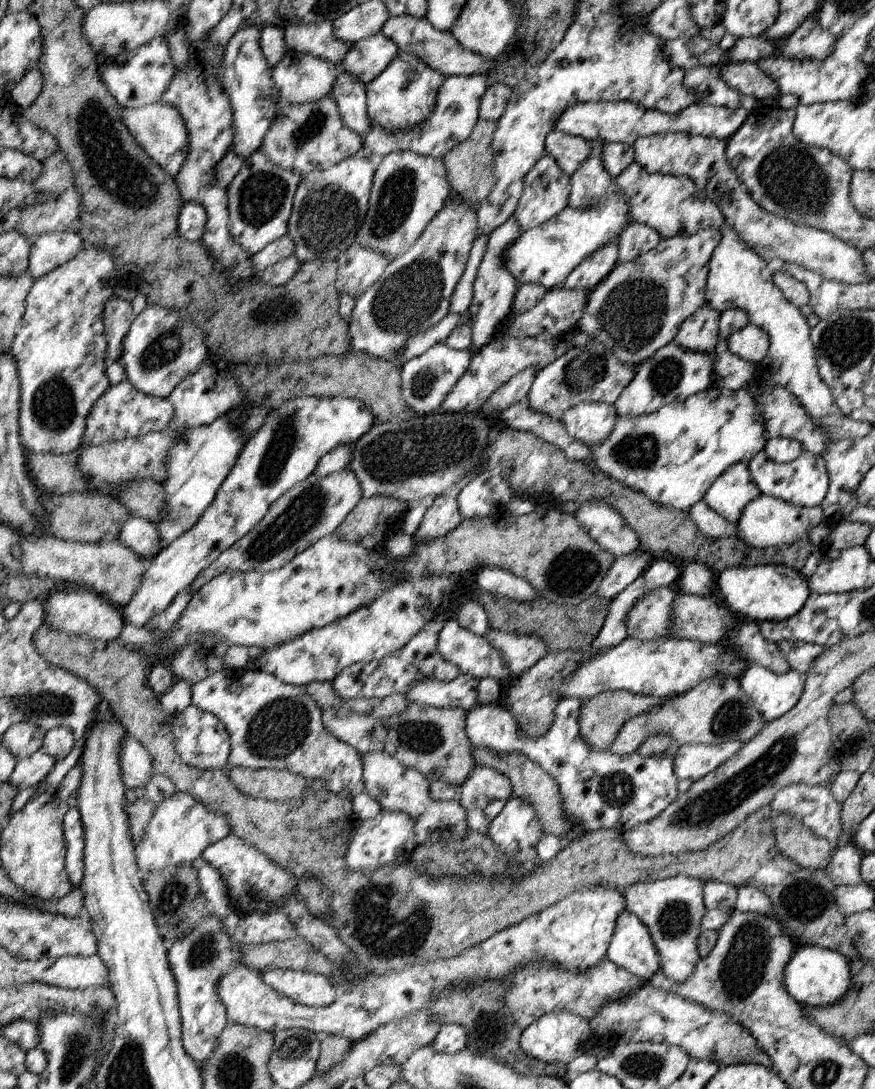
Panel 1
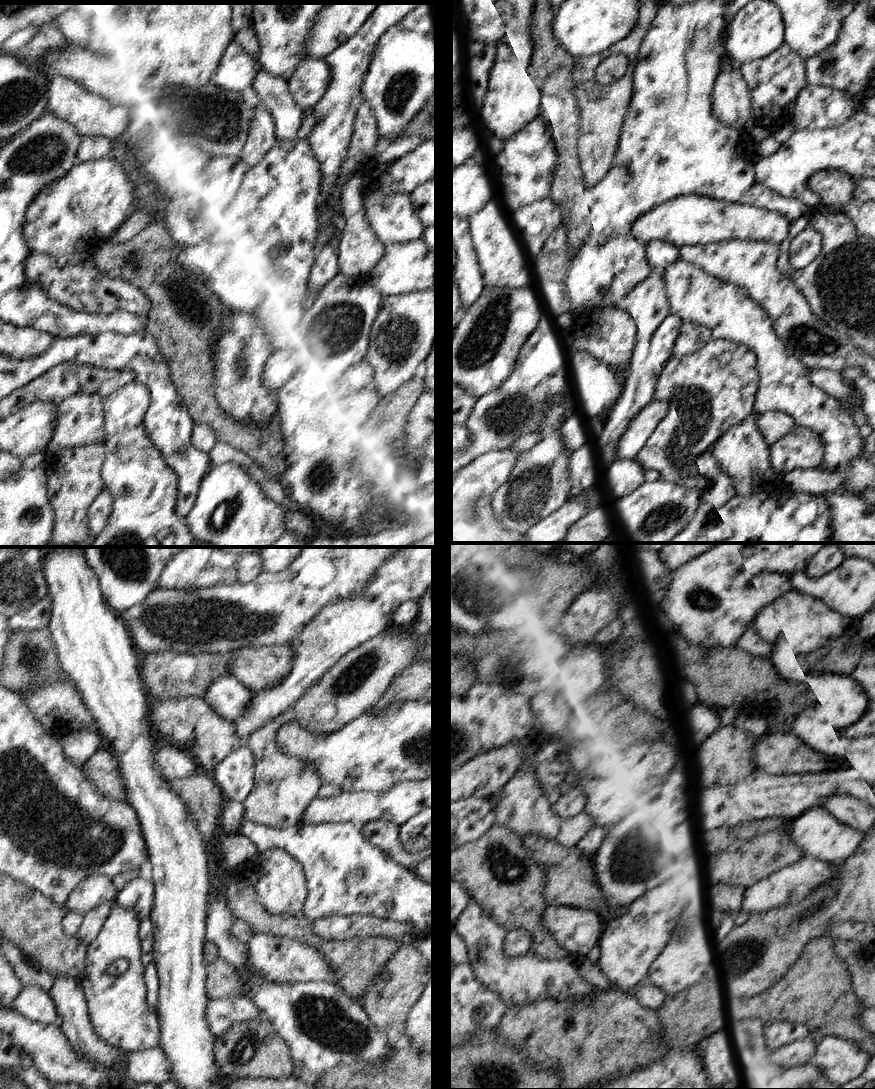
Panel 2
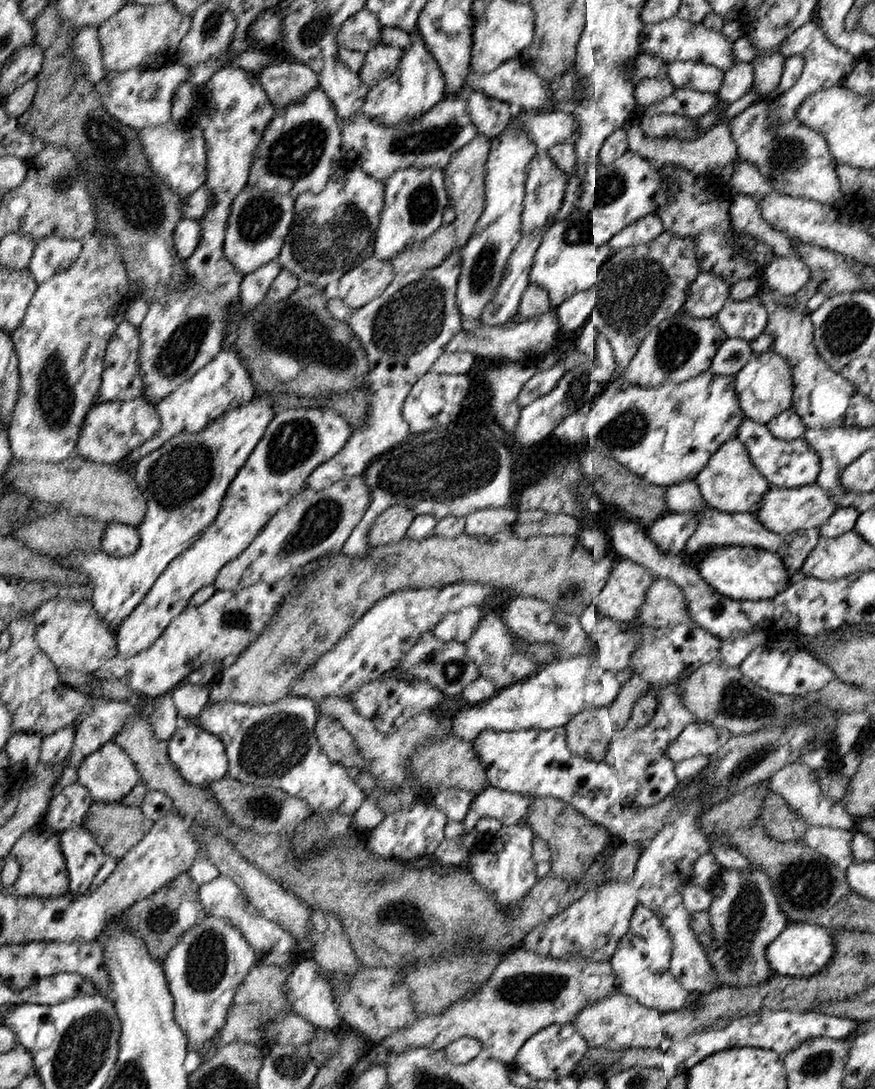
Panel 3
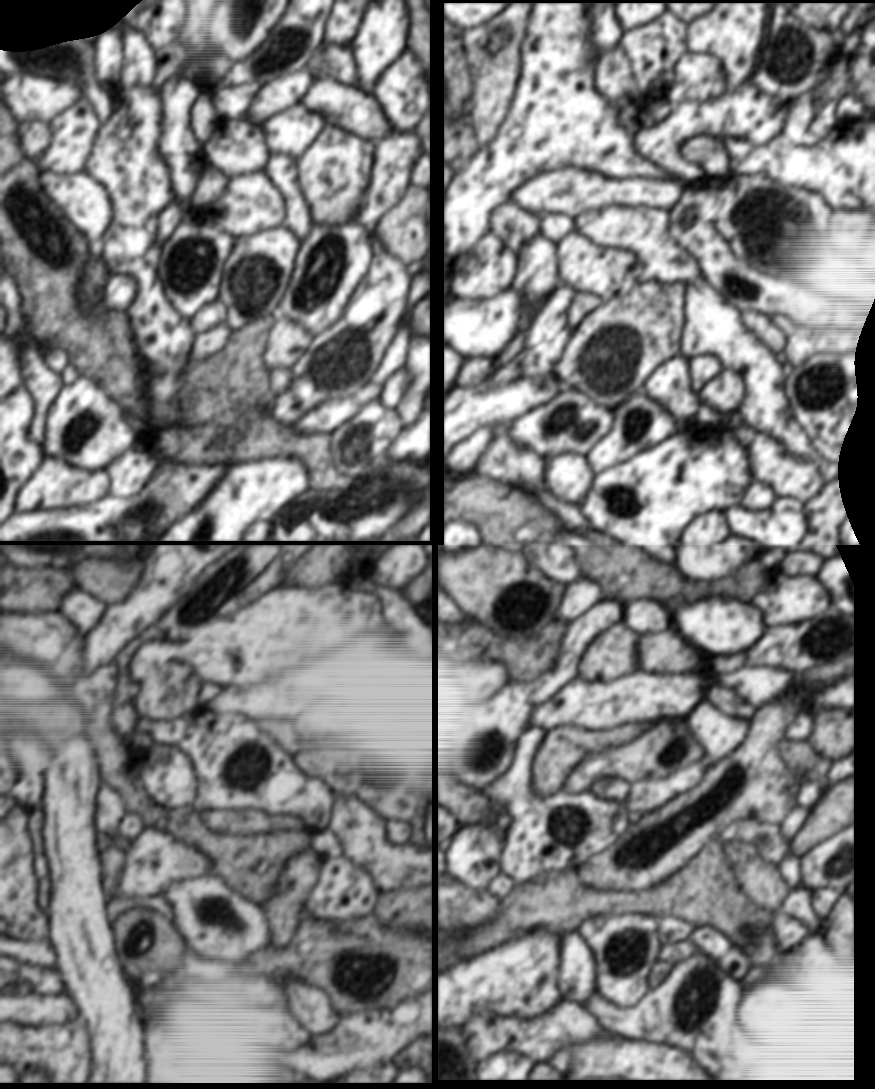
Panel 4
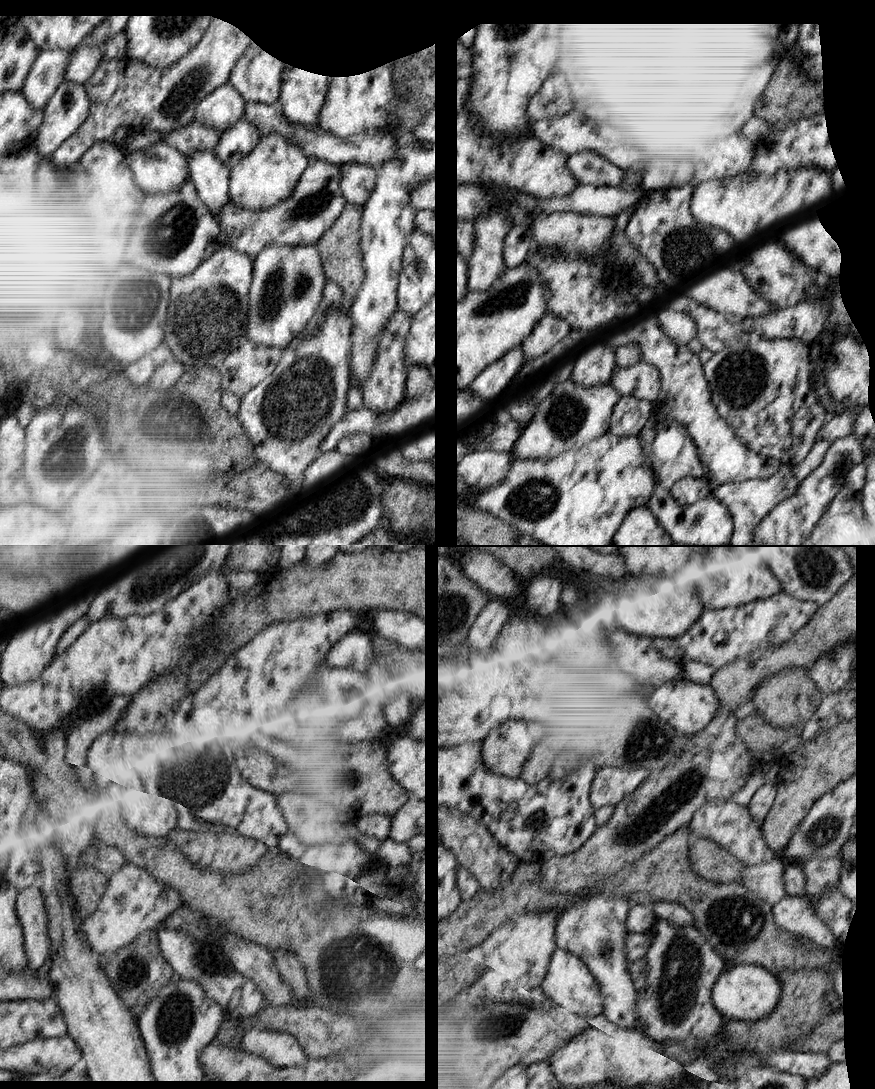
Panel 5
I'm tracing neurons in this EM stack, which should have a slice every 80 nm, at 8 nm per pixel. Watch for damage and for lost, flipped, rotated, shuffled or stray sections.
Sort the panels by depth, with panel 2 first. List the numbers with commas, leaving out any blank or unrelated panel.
2, 4, 1, 5, 3

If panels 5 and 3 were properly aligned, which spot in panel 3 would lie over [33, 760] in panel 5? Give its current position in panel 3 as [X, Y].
[114, 701]

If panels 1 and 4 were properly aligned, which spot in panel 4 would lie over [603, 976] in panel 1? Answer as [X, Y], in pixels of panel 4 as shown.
[554, 1010]

